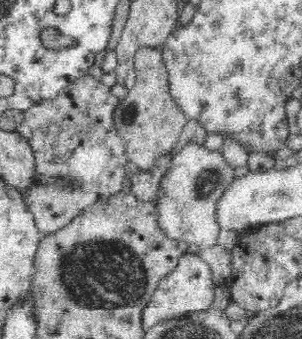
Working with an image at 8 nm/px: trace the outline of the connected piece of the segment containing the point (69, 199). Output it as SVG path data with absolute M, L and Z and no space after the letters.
M86 74L70 82L48 100L24 110L24 119L16 127L18 134L27 139L35 153L36 183L24 196L43 235L58 231L91 205L105 202L123 189L123 181L128 177L130 164L124 141L118 136L113 123L113 112L119 100L110 89L101 78Z

